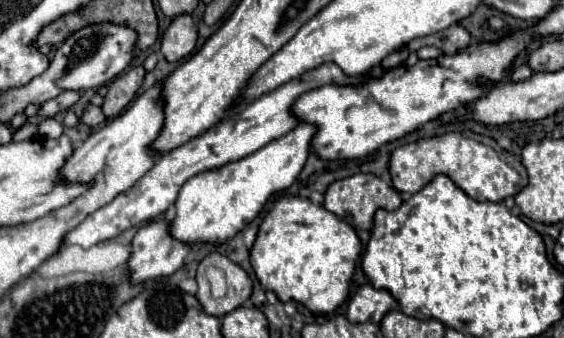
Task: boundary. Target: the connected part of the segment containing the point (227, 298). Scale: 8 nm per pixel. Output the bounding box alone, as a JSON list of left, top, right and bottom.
[196,251,252,317]

